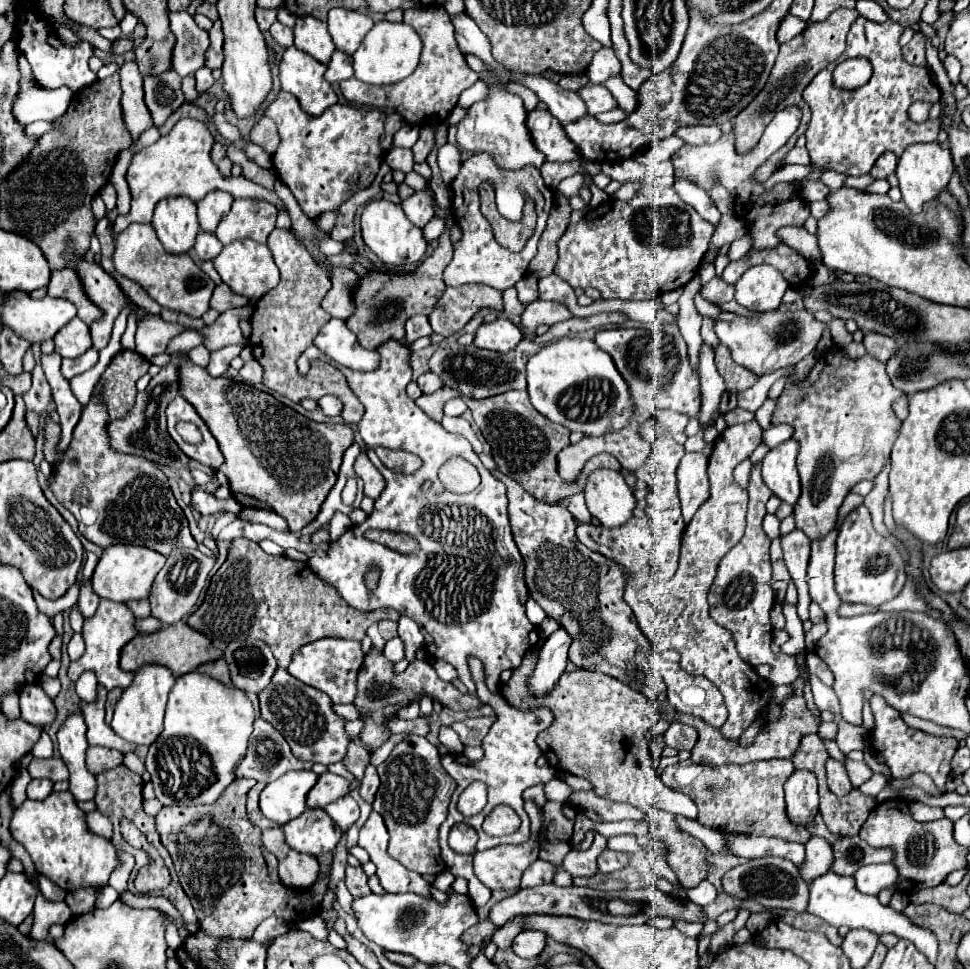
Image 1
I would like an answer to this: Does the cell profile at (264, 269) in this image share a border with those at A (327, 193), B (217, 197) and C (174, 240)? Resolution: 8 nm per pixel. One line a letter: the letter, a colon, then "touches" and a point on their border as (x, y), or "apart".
A: apart
B: apart
C: apart

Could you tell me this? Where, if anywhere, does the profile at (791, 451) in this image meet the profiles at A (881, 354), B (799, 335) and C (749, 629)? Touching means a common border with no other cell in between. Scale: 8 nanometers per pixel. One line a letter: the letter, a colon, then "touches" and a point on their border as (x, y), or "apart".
A: apart
B: apart
C: touches (763, 480)

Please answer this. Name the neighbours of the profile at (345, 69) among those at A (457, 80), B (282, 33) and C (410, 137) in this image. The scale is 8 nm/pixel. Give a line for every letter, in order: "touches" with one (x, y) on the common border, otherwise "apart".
A: touches (346, 79)
B: apart
C: apart

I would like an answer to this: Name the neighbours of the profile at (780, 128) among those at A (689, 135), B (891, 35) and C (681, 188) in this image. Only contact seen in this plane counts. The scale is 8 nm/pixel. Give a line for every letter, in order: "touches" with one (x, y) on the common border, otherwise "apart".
A: touches (704, 144)
B: touches (819, 165)
C: touches (694, 182)

